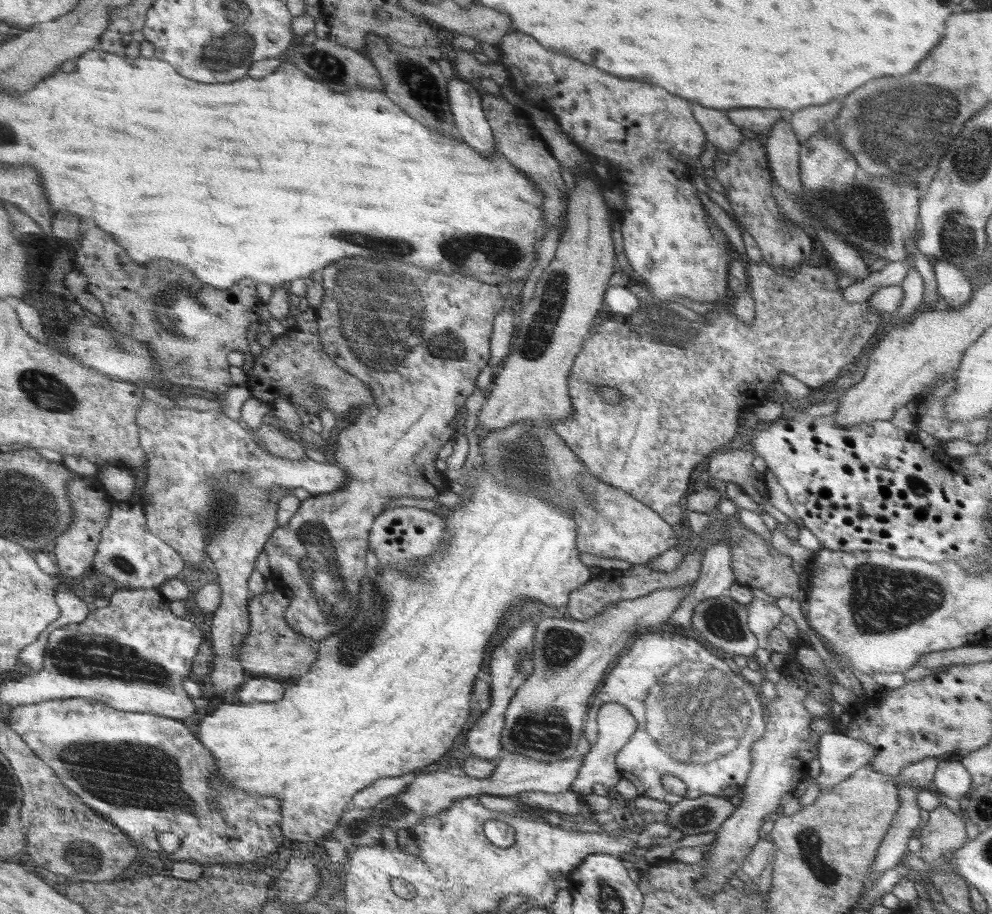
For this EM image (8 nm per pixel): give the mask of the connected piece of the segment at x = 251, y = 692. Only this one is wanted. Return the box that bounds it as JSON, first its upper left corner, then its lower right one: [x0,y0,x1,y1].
[235,678,284,703]

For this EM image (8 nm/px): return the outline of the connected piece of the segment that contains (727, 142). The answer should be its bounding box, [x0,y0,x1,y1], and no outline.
[690,100,745,153]

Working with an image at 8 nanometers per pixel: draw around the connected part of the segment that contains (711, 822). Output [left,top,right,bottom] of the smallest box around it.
[659,795,736,836]

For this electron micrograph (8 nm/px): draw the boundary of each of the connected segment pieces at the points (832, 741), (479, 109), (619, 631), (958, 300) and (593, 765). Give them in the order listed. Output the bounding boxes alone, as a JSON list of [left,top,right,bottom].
[[816,732,875,793],[448,76,495,156],[501,586,692,762],[933,259,976,309],[569,703,636,795]]

